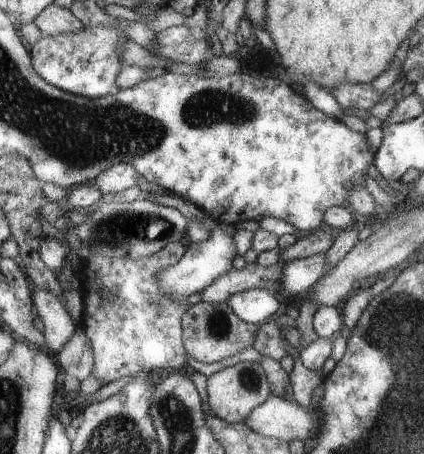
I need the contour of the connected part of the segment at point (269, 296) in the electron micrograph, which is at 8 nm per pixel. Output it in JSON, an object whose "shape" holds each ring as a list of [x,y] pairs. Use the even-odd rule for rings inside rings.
{"shape":[[[251,288],[232,295],[227,303],[242,320],[261,327],[279,311],[283,299],[280,295],[273,294],[271,290]]]}

